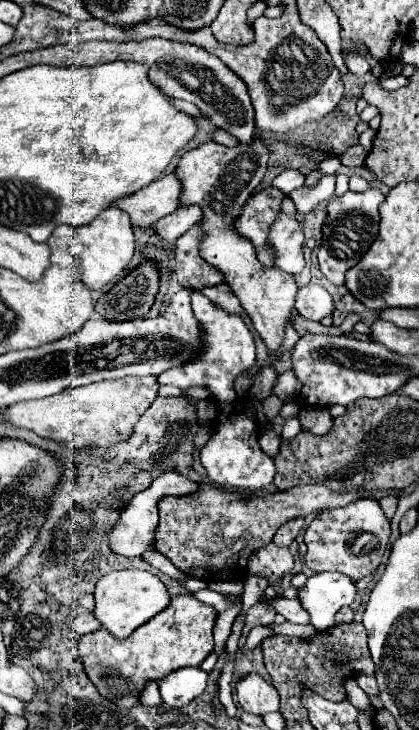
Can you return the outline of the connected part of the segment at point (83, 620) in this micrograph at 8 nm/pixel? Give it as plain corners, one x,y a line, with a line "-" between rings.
81,612
81,614
77,614
69,624
71,624
71,628
73,628
79,636
89,634
89,632
101,628
101,624
97,624
97,620
95,620
95,616
93,616
91,612

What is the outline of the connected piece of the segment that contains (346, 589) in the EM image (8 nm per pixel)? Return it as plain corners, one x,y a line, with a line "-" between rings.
321,572
313,574
305,588
299,592
303,608
311,614
311,624
317,630
333,626
333,616
339,608
351,606
357,600
357,584
341,572

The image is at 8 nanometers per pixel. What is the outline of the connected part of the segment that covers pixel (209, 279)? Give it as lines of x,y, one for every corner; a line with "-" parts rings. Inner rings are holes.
195,224
175,242
175,274
183,288
201,290
205,286
217,286
225,282
225,276
221,276
221,272
209,268
209,264
201,260
201,236
205,236
201,232
201,224

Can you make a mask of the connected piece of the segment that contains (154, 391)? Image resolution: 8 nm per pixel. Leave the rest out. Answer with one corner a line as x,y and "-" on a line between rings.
125,376
119,380
103,380
97,384
87,384
81,388
67,388
55,396
47,396
41,400
29,400
7,408
3,414
17,426
25,426
39,436
63,440
71,448
109,448
119,440
129,438
133,424
139,416
153,404
159,396
159,380
157,376

